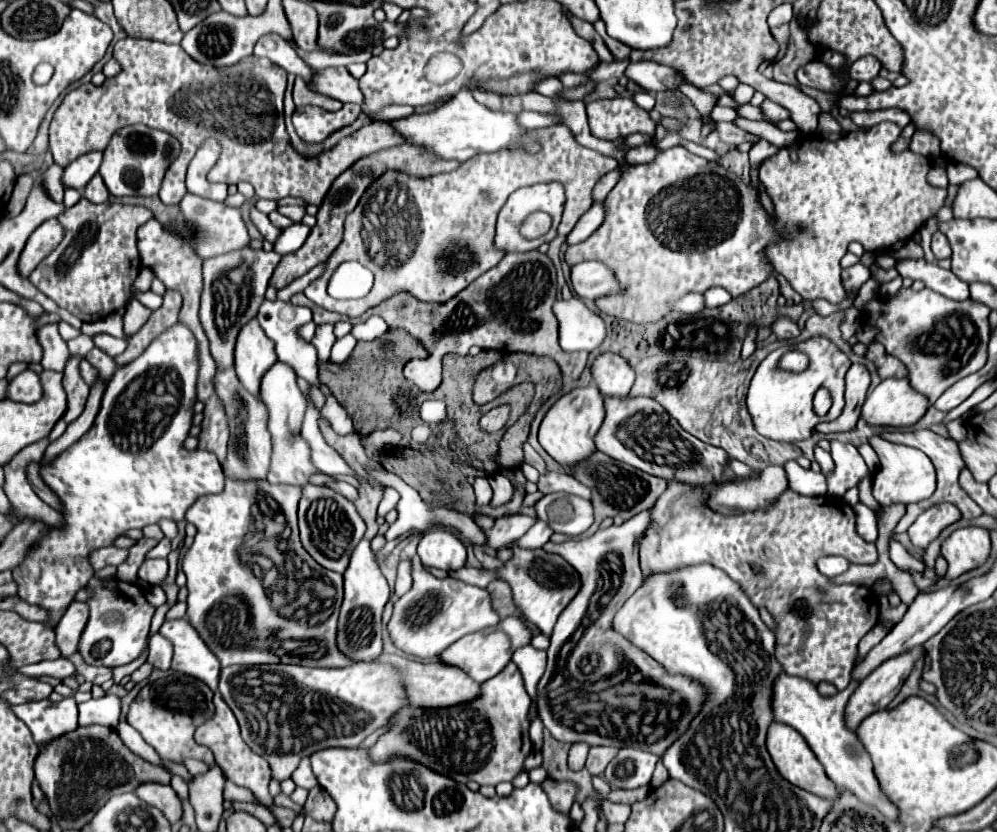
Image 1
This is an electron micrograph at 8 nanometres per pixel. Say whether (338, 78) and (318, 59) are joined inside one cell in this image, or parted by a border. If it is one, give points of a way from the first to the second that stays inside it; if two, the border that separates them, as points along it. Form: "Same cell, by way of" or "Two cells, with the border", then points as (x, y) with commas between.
Two cells, with the border (315, 71), (319, 69), (326, 69), (329, 67), (347, 68)

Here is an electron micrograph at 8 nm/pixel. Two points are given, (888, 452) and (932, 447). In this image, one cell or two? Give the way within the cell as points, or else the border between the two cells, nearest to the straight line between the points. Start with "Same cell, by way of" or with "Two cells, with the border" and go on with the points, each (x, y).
Two cells, with the border (882, 436), (884, 440), (891, 443), (920, 449), (931, 459), (937, 470), (937, 486), (933, 495), (927, 500), (911, 503), (906, 506)

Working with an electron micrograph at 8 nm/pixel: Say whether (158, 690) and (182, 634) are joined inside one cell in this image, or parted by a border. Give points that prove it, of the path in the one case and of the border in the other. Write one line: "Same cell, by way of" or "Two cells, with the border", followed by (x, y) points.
Two cells, with the border (170, 670), (175, 670), (181, 673), (186, 673), (188, 676), (196, 677), (197, 679), (203, 681), (205, 685), (208, 685), (214, 692)

